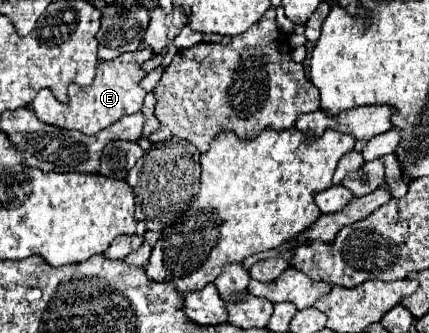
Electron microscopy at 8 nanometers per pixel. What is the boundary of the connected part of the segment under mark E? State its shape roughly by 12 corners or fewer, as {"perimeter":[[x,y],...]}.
{"perimeter":[[139,53],[101,61],[93,85],[31,109],[49,125],[97,135],[141,111]]}

